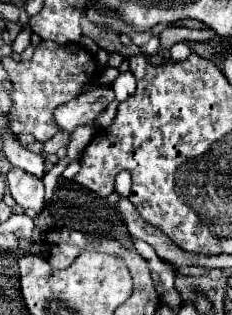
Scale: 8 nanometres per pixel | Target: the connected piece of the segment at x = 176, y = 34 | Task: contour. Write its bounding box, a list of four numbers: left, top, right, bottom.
[161,27,215,63]

